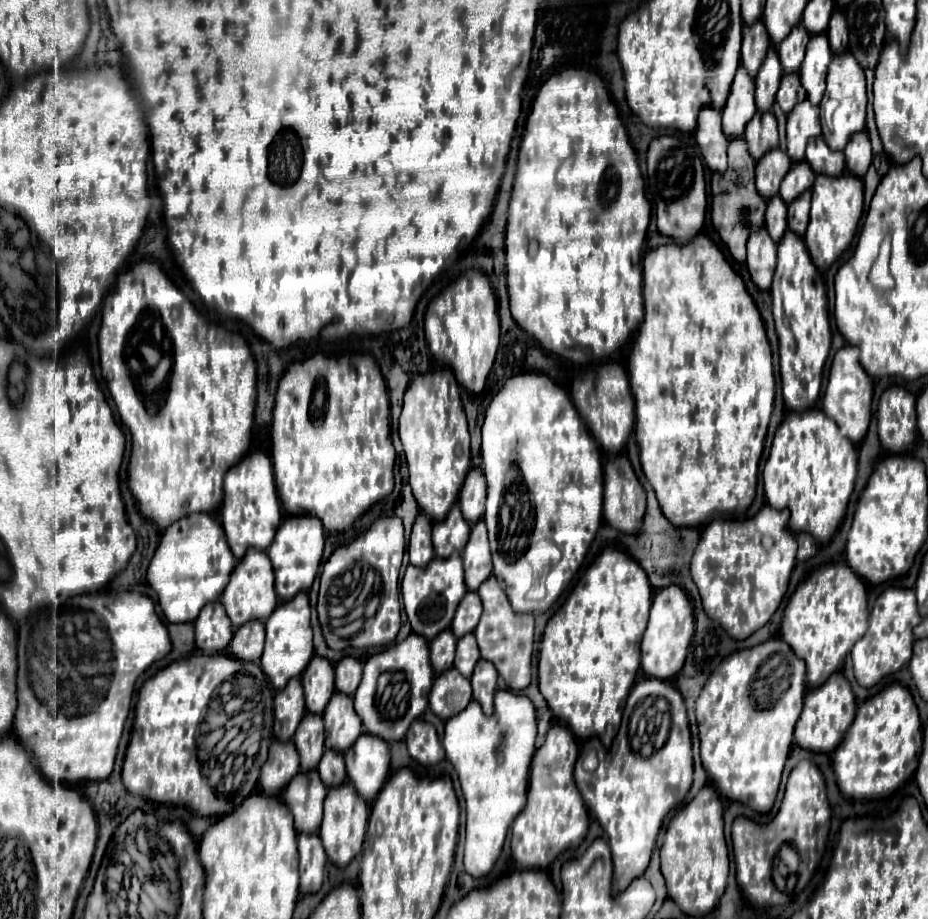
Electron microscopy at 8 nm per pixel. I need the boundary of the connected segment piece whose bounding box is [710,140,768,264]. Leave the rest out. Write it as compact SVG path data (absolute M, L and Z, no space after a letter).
M734 140L728 146L728 170L722 176L712 176L712 224L720 234L722 242L728 246L730 256L736 262L746 260L746 240L752 230L764 226L764 212L768 202L758 194L754 184L756 162L748 152L744 140Z

